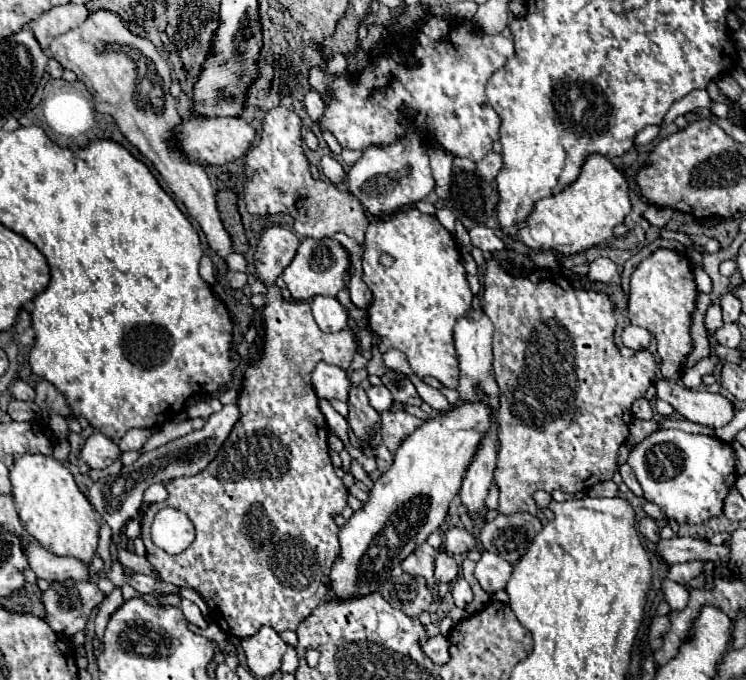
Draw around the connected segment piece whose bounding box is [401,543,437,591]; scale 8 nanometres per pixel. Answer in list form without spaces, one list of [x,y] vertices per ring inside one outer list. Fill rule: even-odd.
[[[423,543],[417,551],[413,551],[413,555],[409,555],[401,567],[405,573],[413,575],[413,577],[423,577],[425,583],[427,583],[427,589],[435,589],[437,585],[437,579],[435,579],[435,573],[433,573],[433,557],[435,557],[435,549],[429,545],[429,543]]]

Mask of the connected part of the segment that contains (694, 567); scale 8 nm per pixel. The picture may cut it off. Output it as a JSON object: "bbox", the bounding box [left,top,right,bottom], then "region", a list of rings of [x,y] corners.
{"bbox":[667,561,703,589],"region":[[[687,561],[687,563],[675,563],[667,567],[667,577],[671,581],[677,581],[689,589],[689,581],[695,575],[703,573],[703,561]]]}

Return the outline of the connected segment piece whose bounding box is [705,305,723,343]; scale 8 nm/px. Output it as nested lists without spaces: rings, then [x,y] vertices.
[[[711,305],[709,309],[707,309],[707,315],[705,315],[705,327],[707,327],[707,331],[709,331],[709,341],[711,343],[715,343],[713,339],[711,339],[711,331],[715,331],[717,327],[721,327],[723,325],[723,321],[721,321],[721,309],[719,309],[719,305]]]

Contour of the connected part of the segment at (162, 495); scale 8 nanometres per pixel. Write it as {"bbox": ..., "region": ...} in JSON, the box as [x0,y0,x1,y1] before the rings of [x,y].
{"bbox":[145,485,167,505],"region":[[[151,485],[147,491],[145,491],[145,503],[151,505],[151,503],[157,503],[157,501],[165,501],[167,499],[167,491],[163,485]]]}

